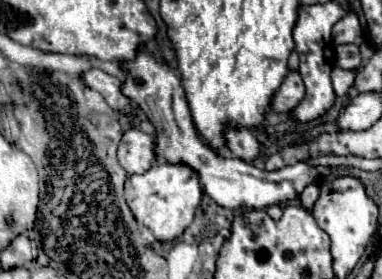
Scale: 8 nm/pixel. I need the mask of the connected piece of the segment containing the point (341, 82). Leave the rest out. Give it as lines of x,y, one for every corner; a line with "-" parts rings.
334,67
332,69
332,83
334,83
334,91
336,91
336,95
346,95
348,93
348,89
352,87
352,83
354,83
354,73
356,69
352,69
352,71
348,71
348,69
342,69
342,67

